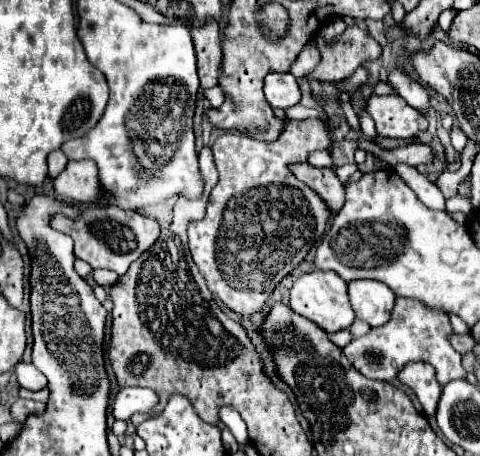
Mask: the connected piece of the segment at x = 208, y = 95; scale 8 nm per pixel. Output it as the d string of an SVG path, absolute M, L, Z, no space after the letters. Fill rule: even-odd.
M213 87L213 89L205 89L205 99L213 105L213 107L219 107L223 101L225 101L225 95L223 95L223 89L219 87Z

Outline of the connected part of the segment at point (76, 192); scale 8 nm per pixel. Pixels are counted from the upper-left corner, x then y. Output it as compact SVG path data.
M69 161L65 171L53 179L53 189L57 195L69 197L75 203L91 203L97 199L99 181L95 161Z

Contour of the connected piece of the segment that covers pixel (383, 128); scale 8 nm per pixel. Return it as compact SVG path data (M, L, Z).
M371 95L367 113L373 117L377 134L391 139L413 139L417 131L427 129L427 119L413 109L401 95Z

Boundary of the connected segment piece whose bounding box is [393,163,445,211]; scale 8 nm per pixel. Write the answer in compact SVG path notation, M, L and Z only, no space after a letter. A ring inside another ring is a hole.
M397 163L395 173L415 191L415 195L431 209L445 209L445 195L441 193L441 189L437 185L433 185L423 173L419 173L415 167L407 165L407 163Z

